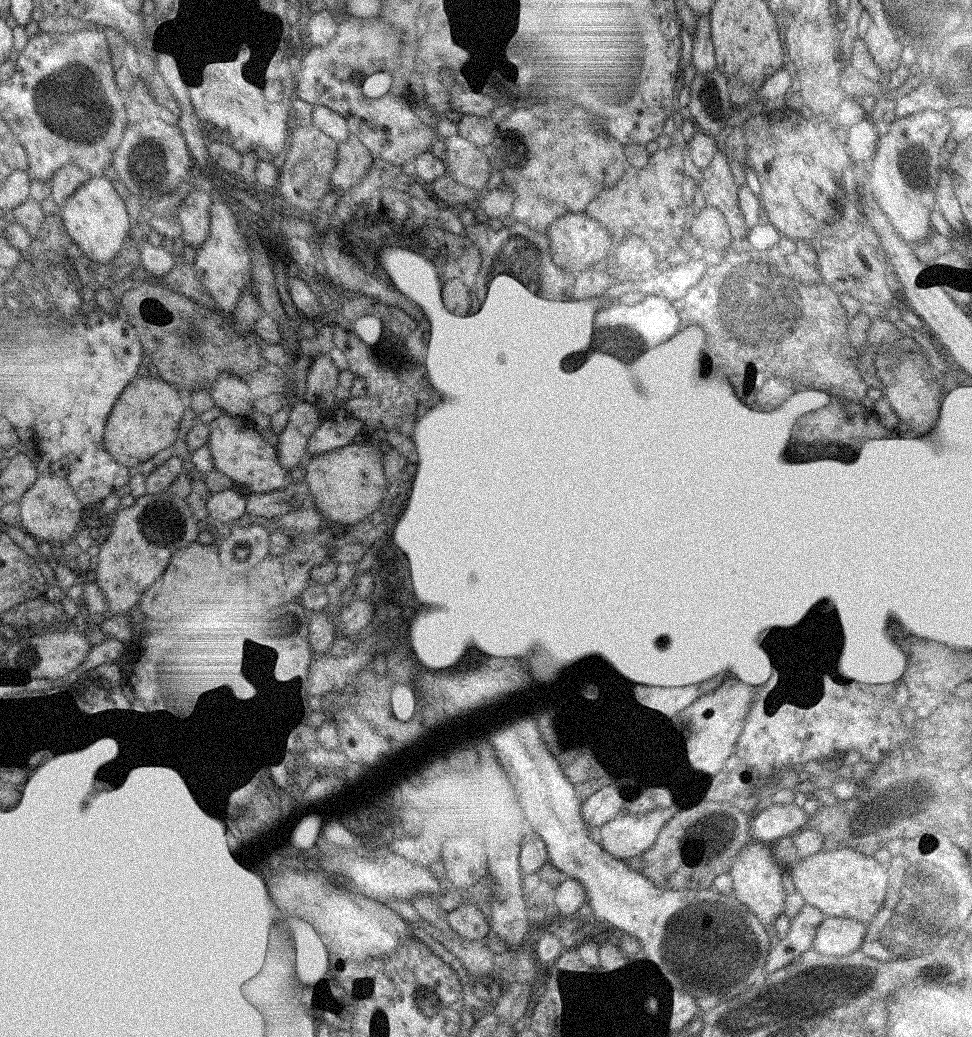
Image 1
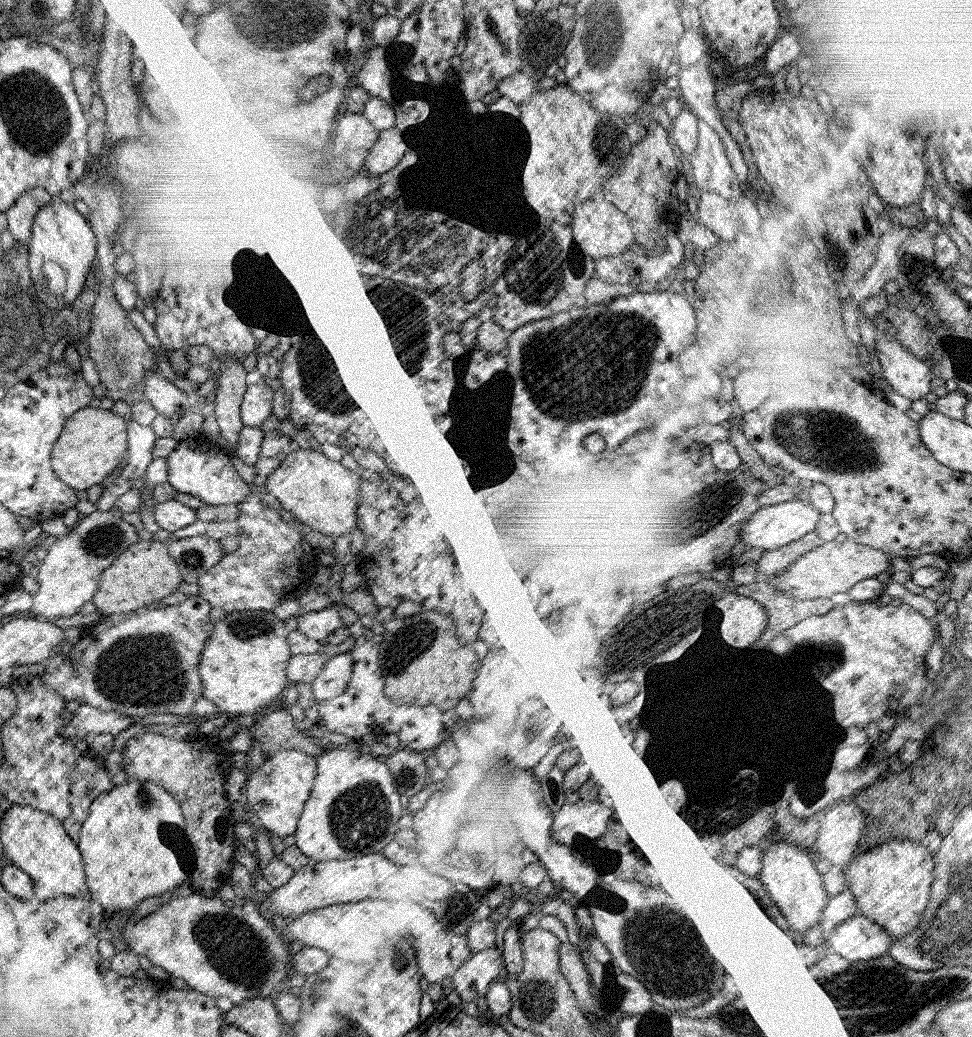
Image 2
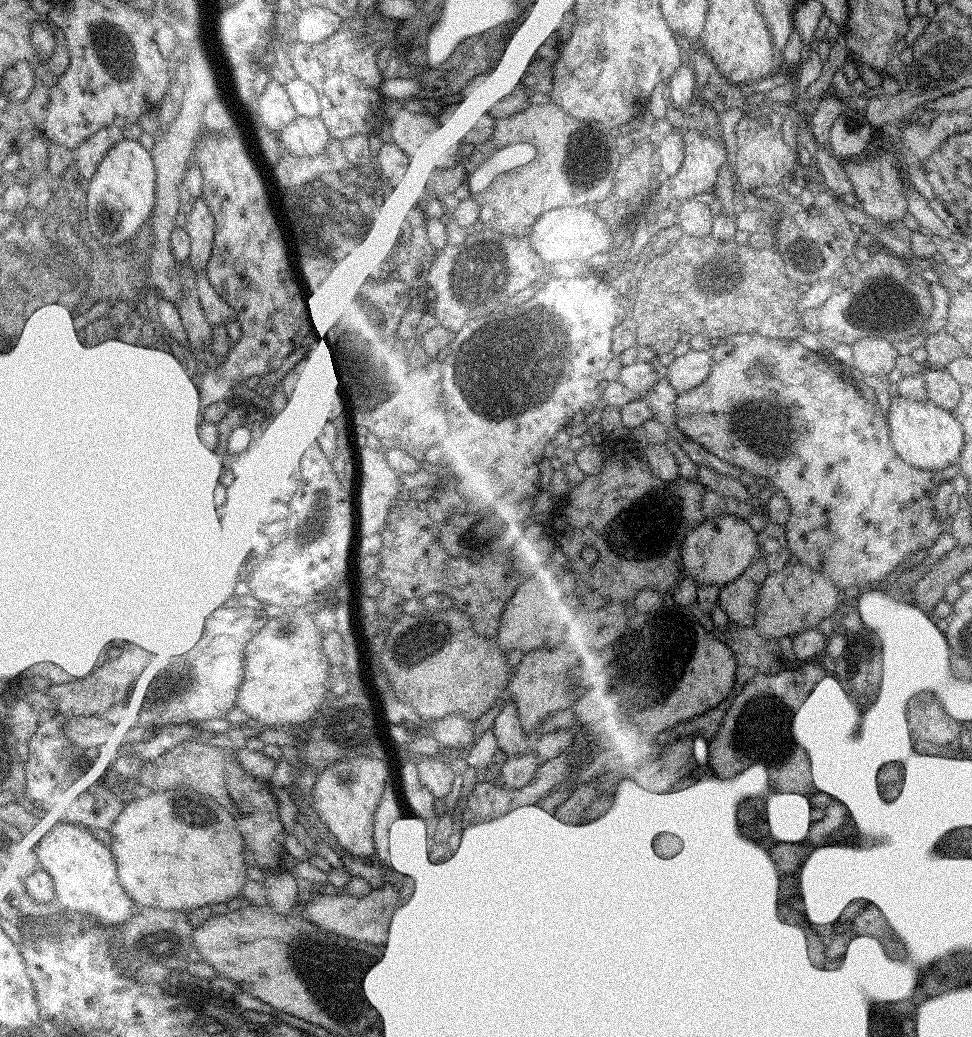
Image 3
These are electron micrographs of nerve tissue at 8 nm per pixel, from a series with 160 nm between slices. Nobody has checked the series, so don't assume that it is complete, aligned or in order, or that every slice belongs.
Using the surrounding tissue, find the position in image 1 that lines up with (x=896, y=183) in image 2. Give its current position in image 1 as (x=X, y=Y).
(x=902, y=226)

